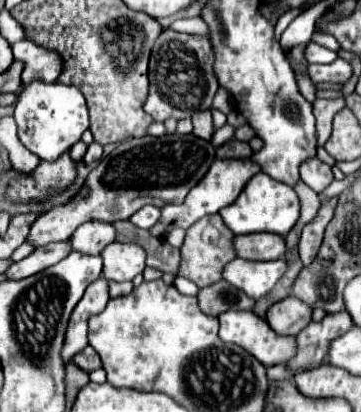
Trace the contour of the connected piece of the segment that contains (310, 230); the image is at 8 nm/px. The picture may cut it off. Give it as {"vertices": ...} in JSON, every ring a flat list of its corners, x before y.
{"vertices":[[328,198,322,202,316,218,312,222,308,222,302,230,302,236,300,236,300,258,304,264,310,264,322,244,322,238,324,238,324,230,328,226,328,222,332,220,334,216,334,208,338,204,338,198]]}

